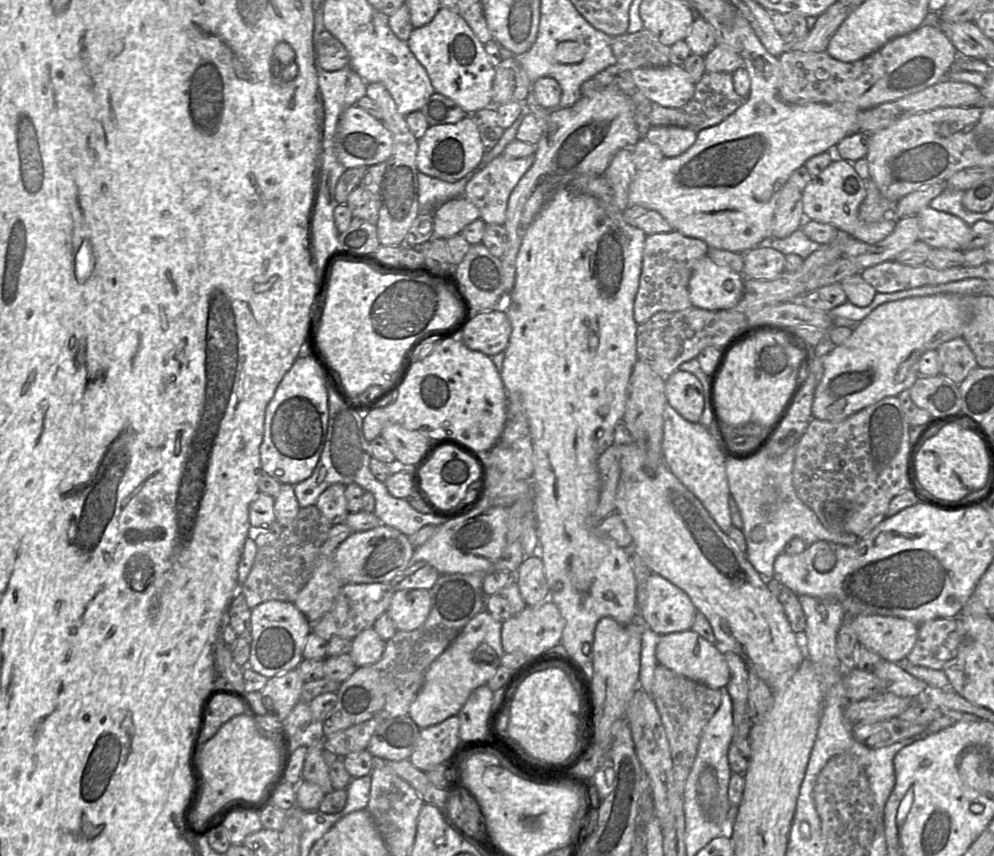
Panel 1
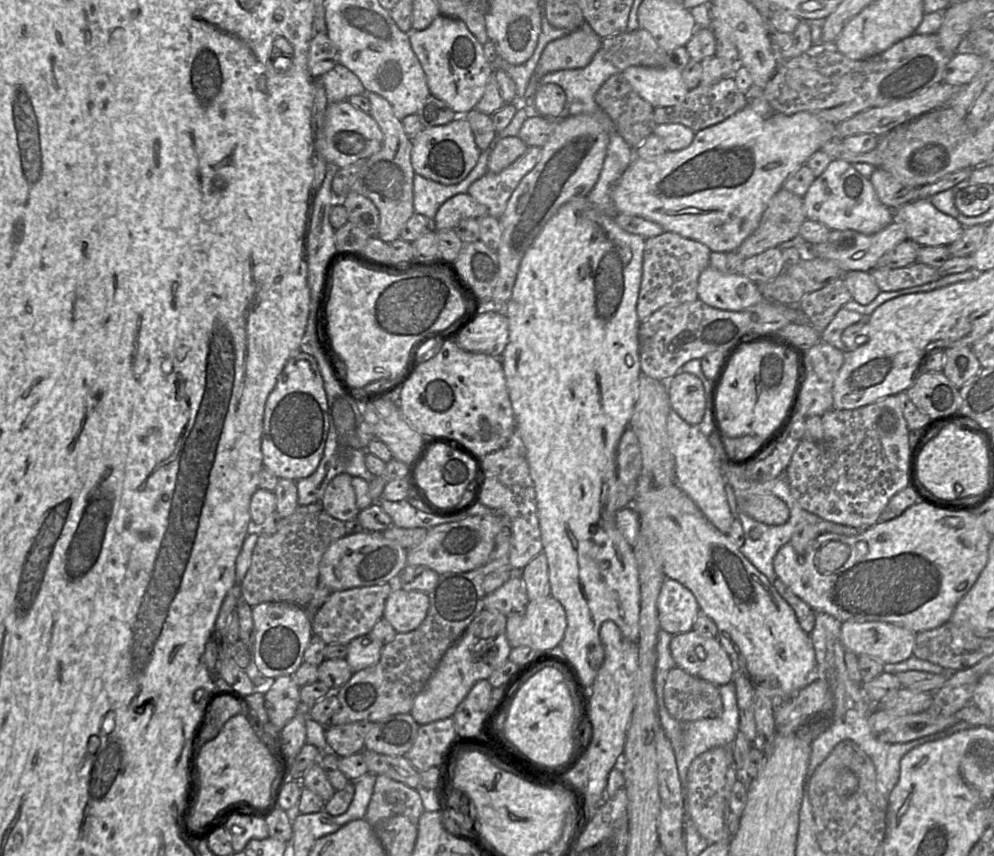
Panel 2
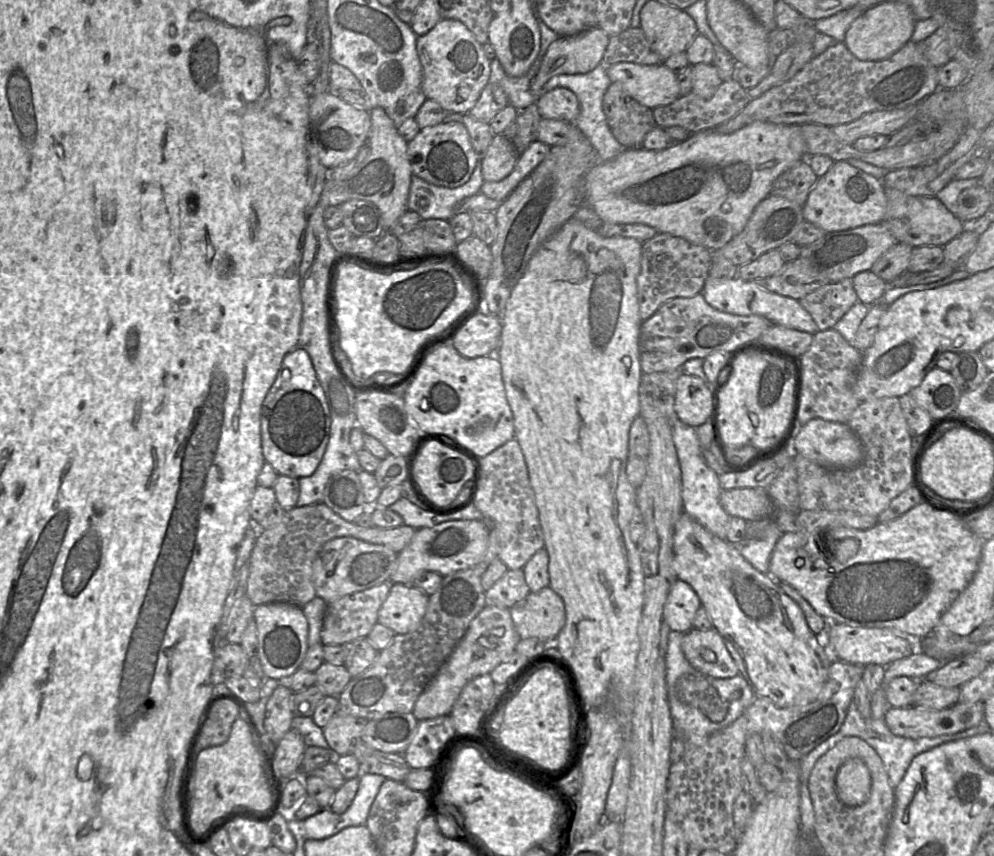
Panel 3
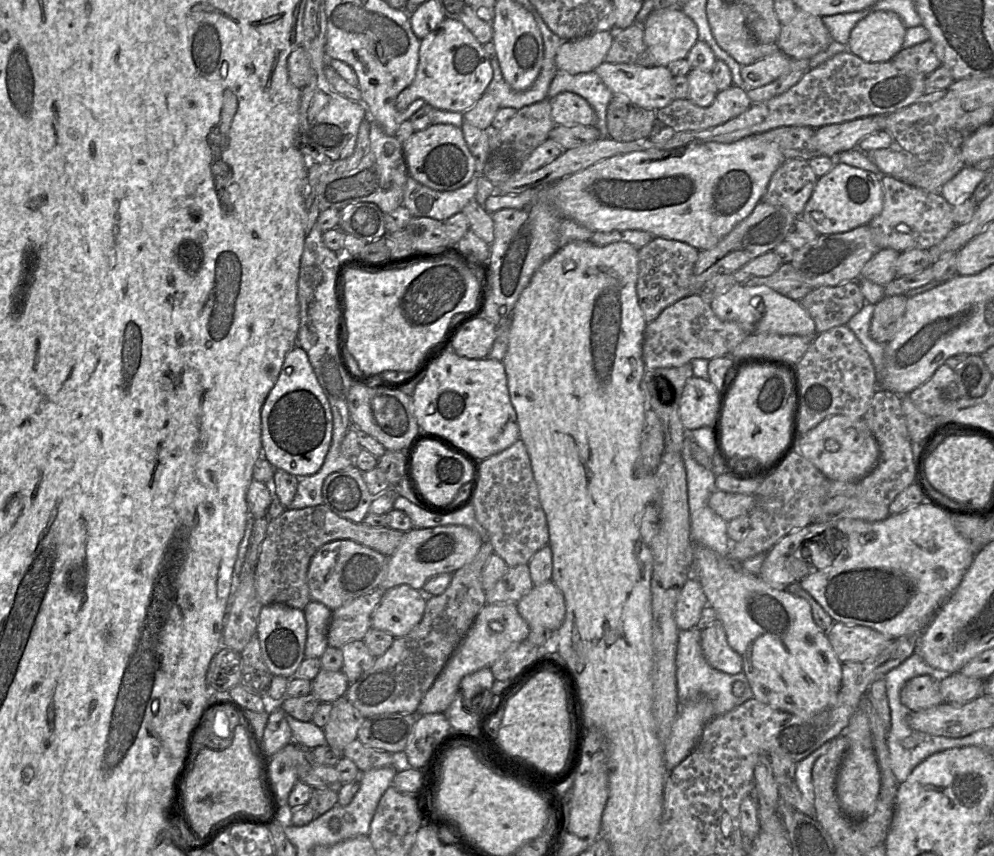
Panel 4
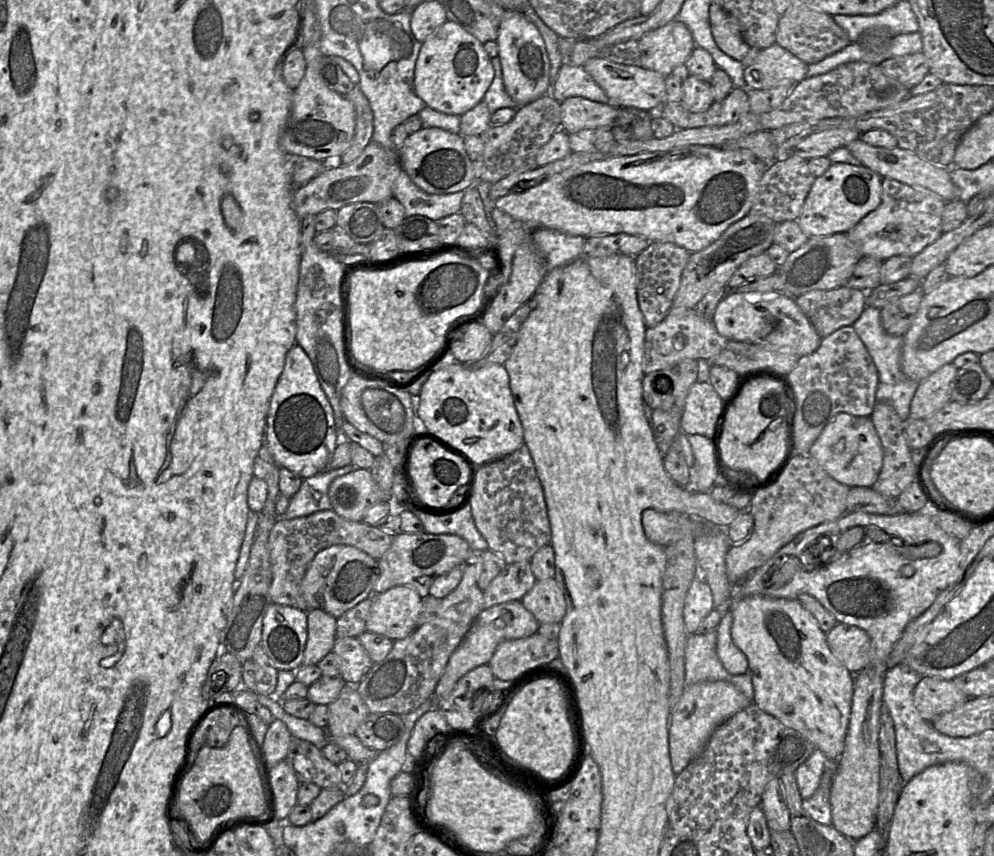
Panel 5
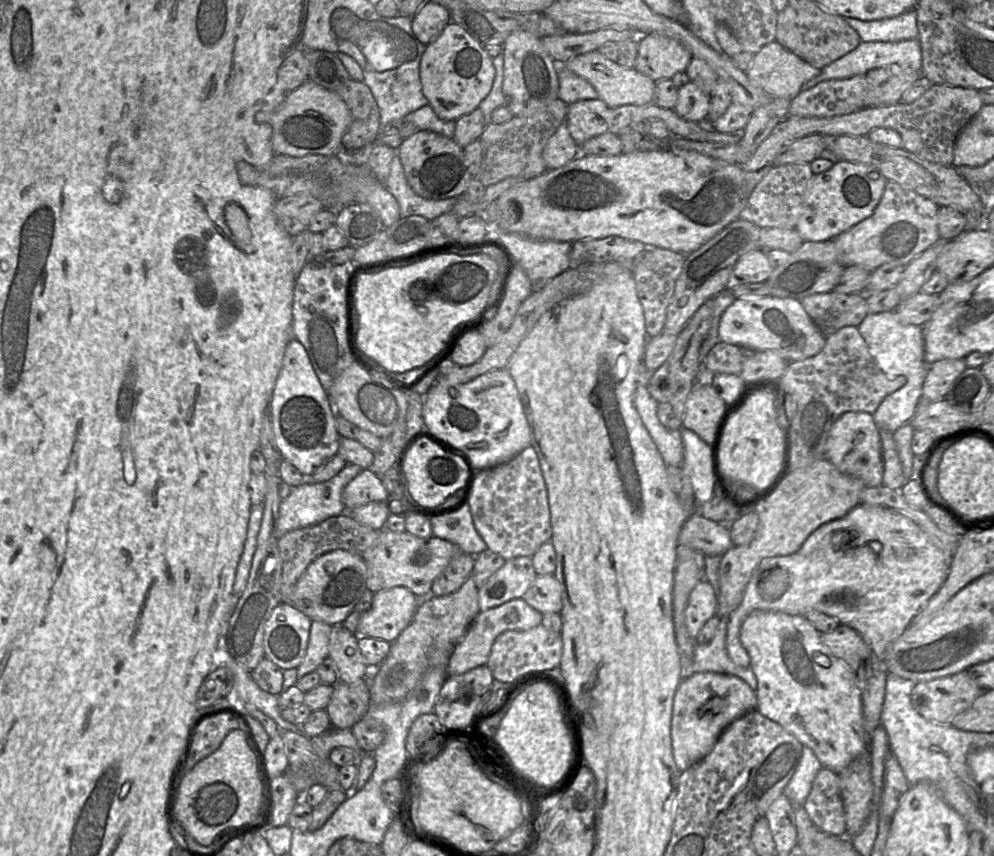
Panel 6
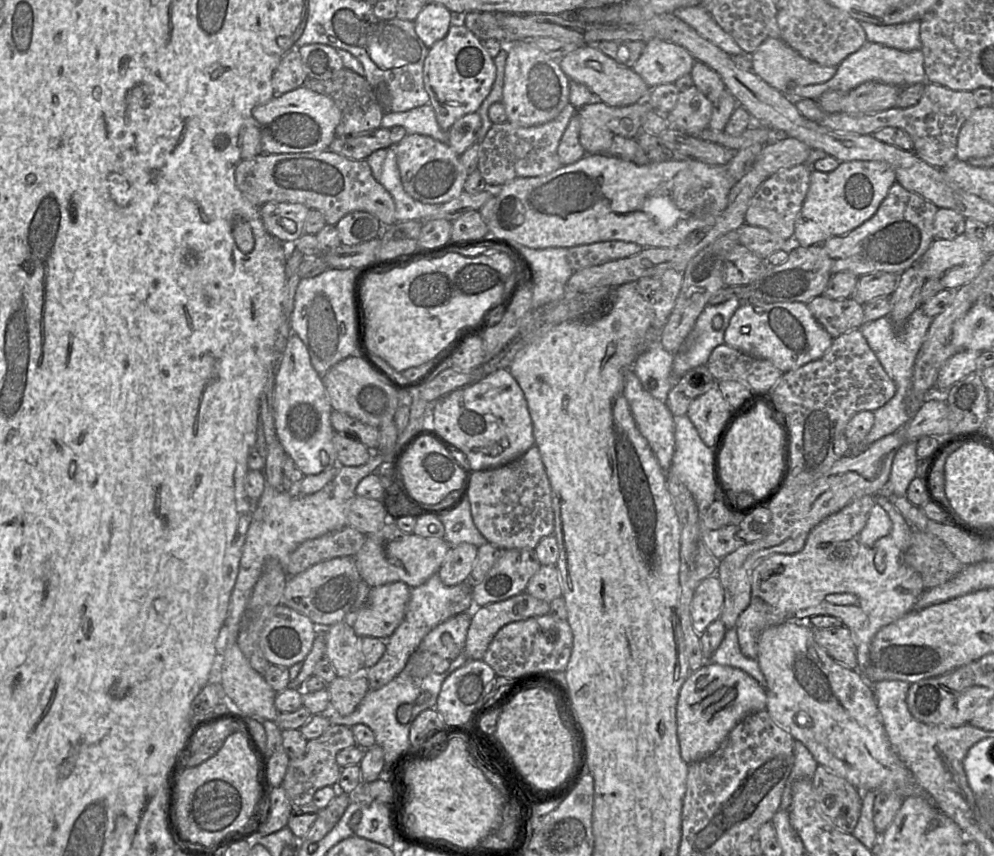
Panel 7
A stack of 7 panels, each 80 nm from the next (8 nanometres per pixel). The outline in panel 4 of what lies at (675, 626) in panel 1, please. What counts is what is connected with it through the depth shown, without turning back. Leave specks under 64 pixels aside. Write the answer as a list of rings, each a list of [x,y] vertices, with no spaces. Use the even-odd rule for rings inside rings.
[[[690,577],[683,586],[675,609],[679,630],[694,629],[702,610],[708,605],[707,597],[697,579]]]

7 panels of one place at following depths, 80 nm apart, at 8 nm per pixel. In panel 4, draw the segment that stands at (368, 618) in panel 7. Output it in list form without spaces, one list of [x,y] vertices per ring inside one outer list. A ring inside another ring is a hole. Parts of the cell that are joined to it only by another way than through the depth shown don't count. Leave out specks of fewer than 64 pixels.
[[[407,584],[388,589],[371,616],[371,628],[385,631],[394,638],[407,635],[422,619],[426,607],[426,596]]]

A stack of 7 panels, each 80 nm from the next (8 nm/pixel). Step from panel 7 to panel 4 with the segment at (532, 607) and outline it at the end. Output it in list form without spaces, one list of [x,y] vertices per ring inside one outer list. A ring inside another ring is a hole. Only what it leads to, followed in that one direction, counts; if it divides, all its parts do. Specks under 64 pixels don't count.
[[[516,603],[486,604],[477,614],[473,624],[453,652],[440,674],[421,699],[416,715],[444,713],[455,698],[461,680],[492,664],[512,645],[527,639],[531,628],[520,616]]]

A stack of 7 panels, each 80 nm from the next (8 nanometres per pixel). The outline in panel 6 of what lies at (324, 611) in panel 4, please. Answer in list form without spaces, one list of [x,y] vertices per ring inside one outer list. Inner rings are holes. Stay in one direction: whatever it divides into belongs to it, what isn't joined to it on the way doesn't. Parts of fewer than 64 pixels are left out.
[[[314,620],[311,622],[306,654],[297,667],[298,679],[313,672],[328,657],[330,634],[334,626]]]

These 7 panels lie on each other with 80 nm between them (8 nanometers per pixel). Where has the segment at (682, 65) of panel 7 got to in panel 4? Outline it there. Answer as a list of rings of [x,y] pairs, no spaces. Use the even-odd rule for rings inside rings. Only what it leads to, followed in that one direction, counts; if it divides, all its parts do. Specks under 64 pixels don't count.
[[[659,7],[642,23],[644,43],[654,65],[684,59],[698,41],[696,24],[678,7]]]

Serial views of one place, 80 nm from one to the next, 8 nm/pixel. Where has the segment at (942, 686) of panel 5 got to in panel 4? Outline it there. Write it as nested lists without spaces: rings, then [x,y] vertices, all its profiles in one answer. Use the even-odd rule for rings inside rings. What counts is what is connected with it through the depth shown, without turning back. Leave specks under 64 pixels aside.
[[[922,675],[910,679],[901,690],[902,704],[912,712],[917,712],[944,703],[939,680],[939,675]]]

